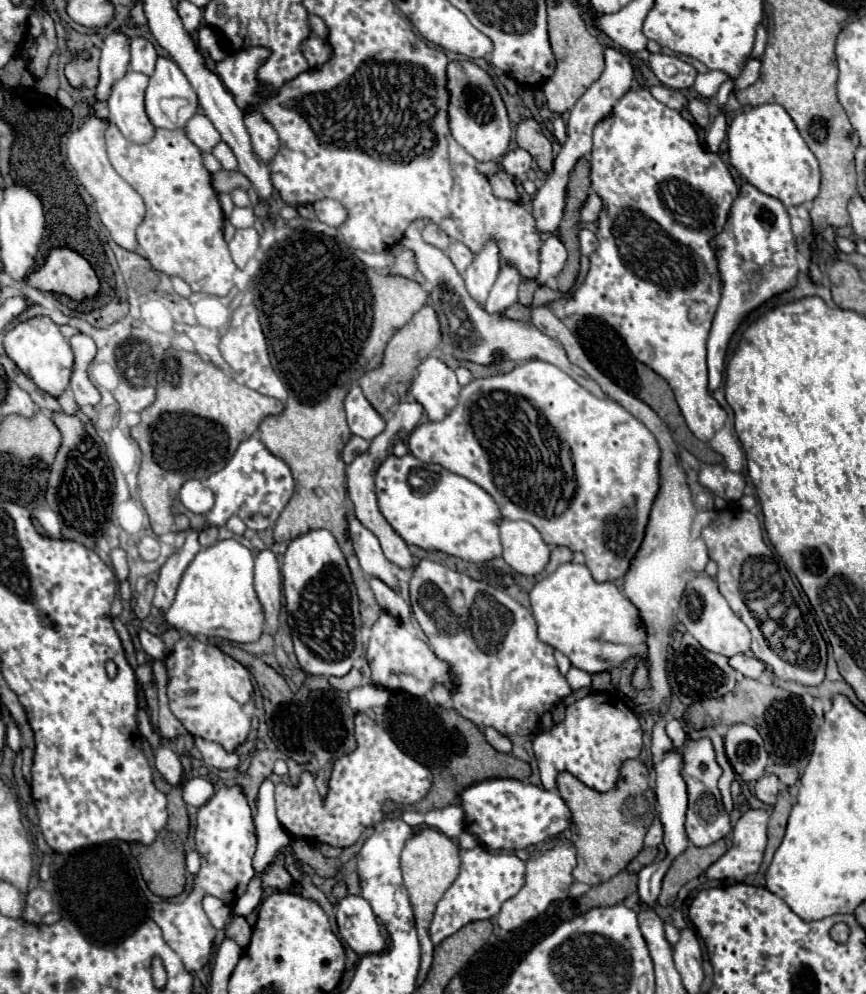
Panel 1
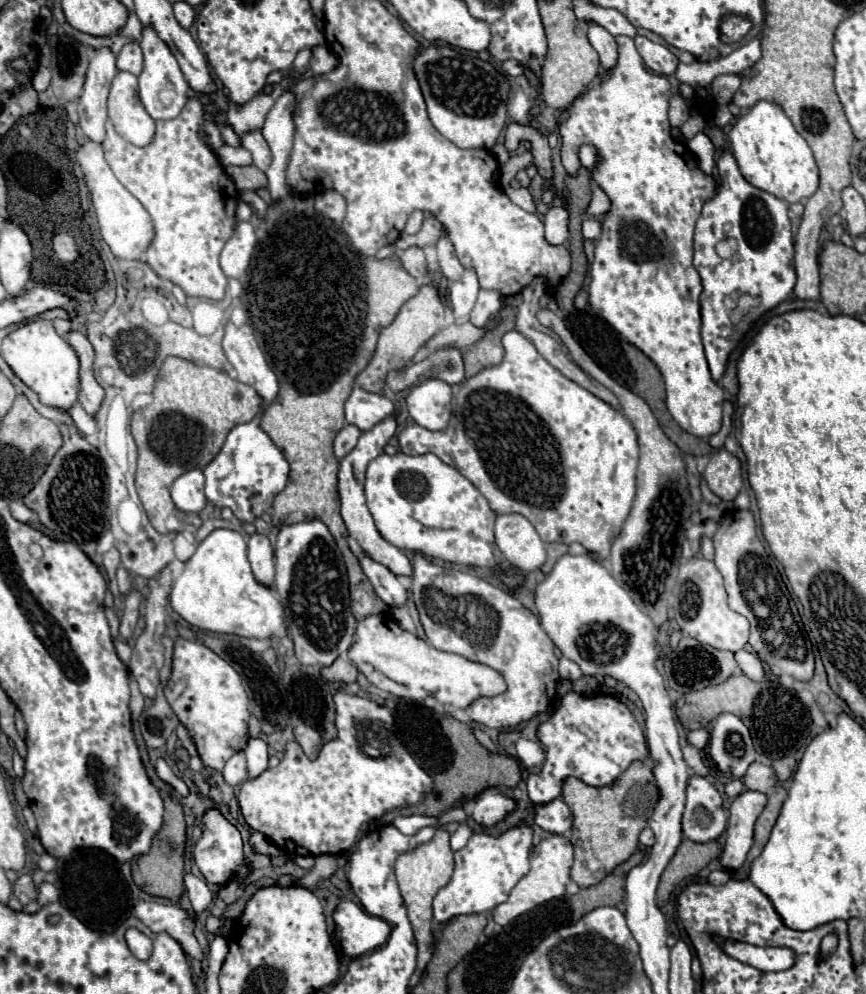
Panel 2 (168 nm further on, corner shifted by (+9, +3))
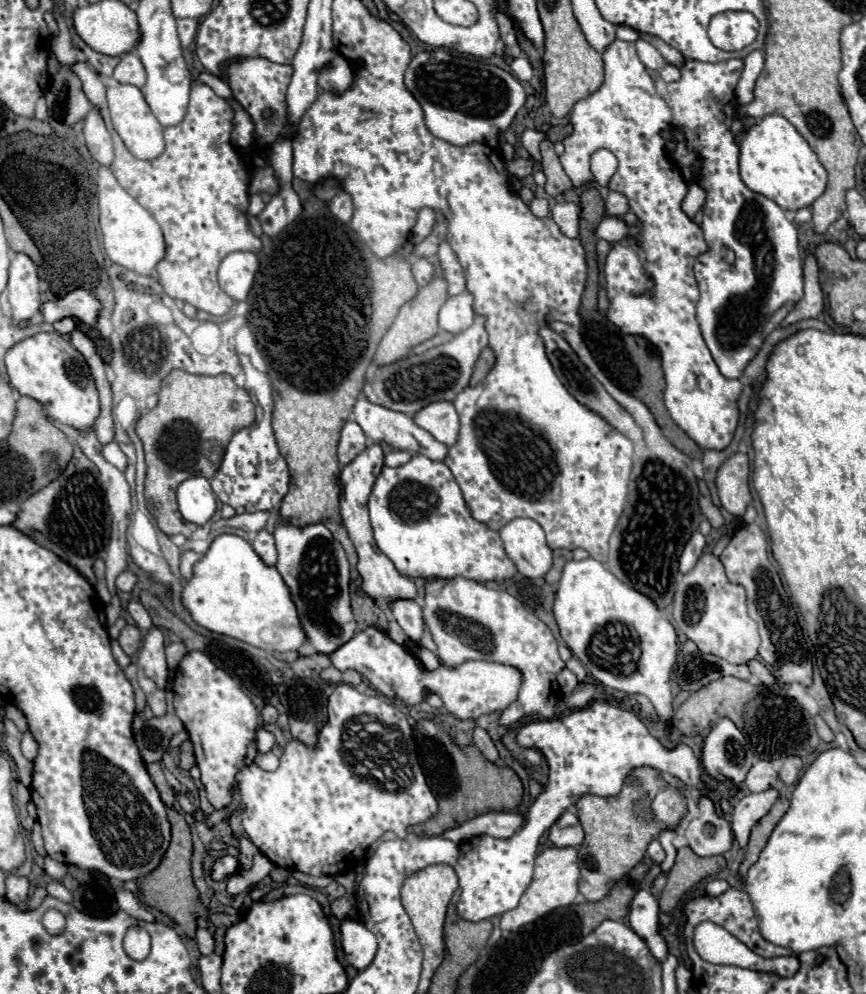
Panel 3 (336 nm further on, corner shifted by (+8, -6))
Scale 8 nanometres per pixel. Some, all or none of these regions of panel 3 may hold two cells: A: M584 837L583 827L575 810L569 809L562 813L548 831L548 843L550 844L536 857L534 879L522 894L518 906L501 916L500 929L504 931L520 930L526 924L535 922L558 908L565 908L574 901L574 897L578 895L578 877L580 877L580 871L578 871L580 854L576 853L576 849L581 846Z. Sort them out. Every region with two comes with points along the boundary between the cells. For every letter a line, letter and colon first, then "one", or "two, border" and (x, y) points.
A: two, border (549, 844), (563, 847), (577, 848)

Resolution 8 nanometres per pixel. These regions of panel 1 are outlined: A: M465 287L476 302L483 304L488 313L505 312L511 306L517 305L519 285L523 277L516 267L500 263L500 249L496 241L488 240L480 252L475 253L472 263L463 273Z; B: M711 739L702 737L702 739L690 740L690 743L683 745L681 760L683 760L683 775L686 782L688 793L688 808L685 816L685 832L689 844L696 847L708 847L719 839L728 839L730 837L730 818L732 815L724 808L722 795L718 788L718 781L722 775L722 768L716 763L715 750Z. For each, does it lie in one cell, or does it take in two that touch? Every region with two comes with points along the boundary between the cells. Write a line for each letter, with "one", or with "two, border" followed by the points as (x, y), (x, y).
A: two, border (501, 266), (489, 290), (487, 299), (482, 303)
B: one

